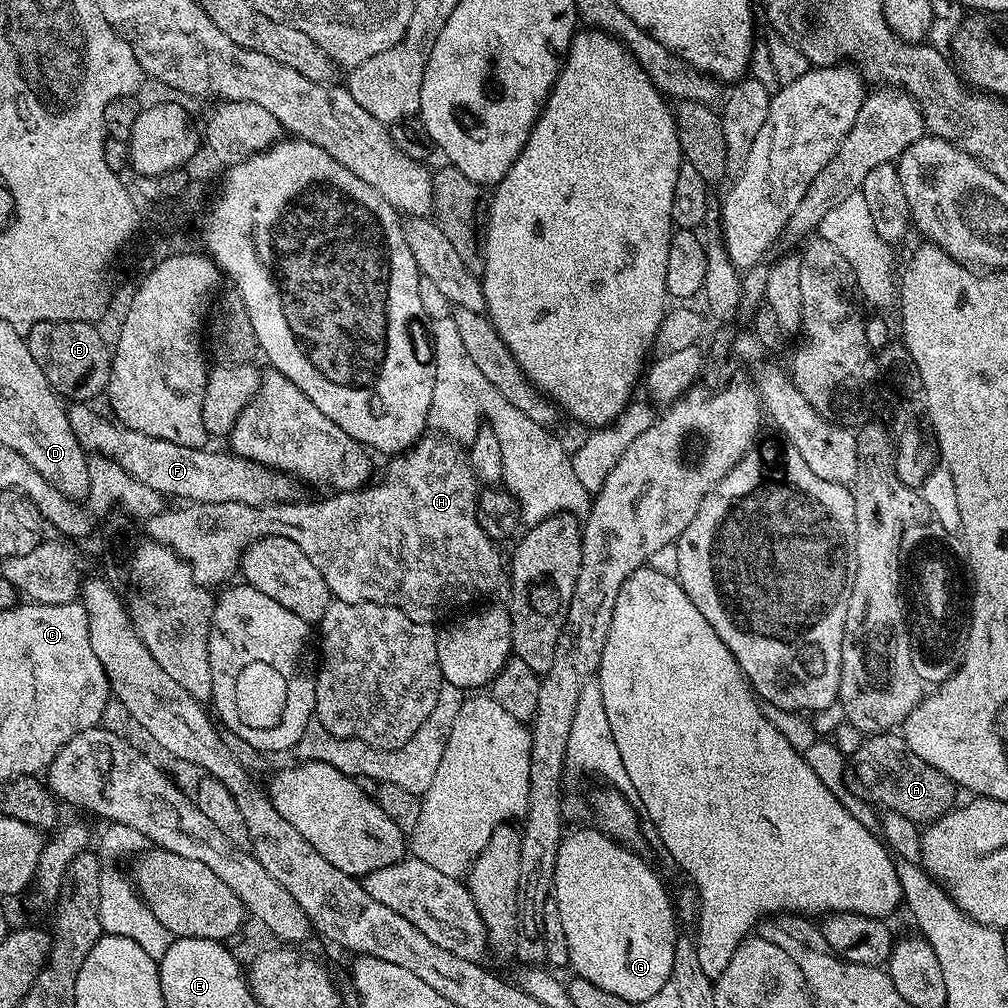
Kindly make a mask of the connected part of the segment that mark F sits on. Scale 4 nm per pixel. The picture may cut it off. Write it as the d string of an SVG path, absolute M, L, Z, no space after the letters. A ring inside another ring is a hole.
M84 402L73 403L68 408L70 430L74 430L74 438L78 438L85 453L108 457L138 482L146 482L150 490L158 490L161 497L181 496L181 501L198 504L242 502L259 508L267 504L290 504L297 499L297 481L267 464L247 460L228 450L208 452L207 447L191 448L178 446L178 442L162 442L162 438L150 438L150 434L130 430L115 419L99 416L88 408L91 407Z

